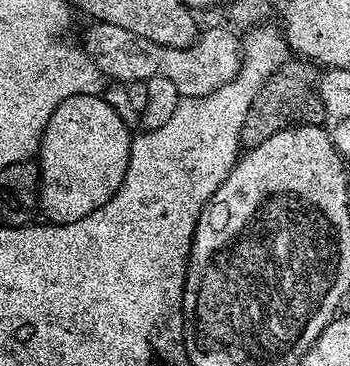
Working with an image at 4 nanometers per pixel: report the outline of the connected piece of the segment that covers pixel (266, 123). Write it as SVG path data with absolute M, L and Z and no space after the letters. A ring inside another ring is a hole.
M308 60L296 61L285 62L278 72L268 77L258 96L254 96L252 108L242 124L241 147L251 148L262 144L262 140L270 140L274 132L288 130L291 126L323 126L324 104L318 89L317 67Z

